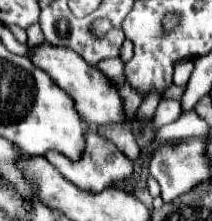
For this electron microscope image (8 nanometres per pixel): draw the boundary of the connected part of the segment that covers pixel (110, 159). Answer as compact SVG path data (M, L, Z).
M87 132L87 152L83 156L81 162L73 162L69 160L65 154L57 152L57 150L49 150L45 154L45 158L49 160L49 164L53 164L69 182L73 182L77 188L81 190L89 190L89 192L97 192L97 190L103 190L105 186L119 186L125 178L131 176L133 172L133 162L123 156L109 140L101 138L99 134L95 132Z

